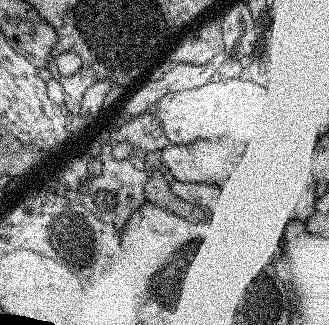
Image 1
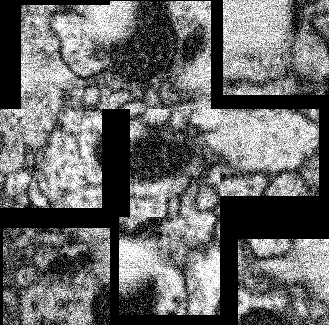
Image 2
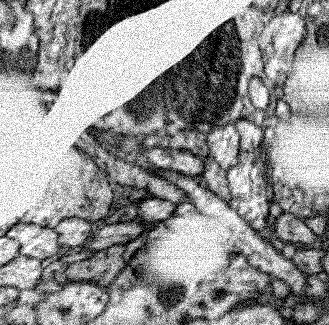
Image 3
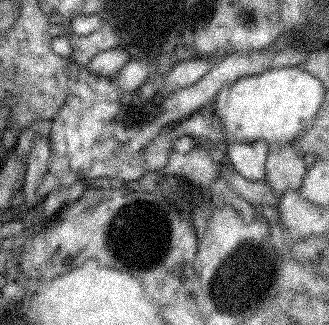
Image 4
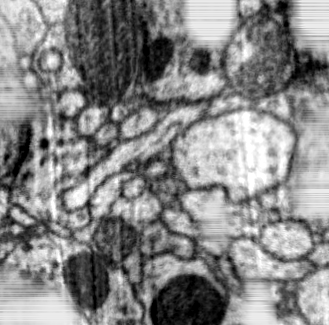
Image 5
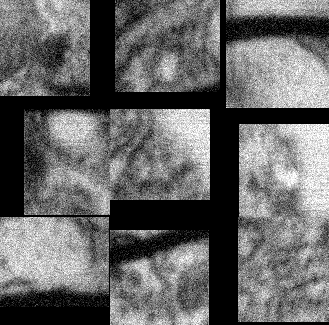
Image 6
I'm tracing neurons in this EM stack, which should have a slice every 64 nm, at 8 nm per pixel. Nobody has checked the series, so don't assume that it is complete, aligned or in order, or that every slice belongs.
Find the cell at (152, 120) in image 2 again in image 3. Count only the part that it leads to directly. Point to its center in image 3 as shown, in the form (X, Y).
(231, 141)

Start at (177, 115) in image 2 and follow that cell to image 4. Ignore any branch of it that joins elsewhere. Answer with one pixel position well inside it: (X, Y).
(150, 89)

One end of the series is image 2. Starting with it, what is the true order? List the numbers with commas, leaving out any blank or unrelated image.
2, 1, 4, 5, 6, 3

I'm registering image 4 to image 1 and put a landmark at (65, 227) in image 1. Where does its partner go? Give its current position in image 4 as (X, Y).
(129, 219)

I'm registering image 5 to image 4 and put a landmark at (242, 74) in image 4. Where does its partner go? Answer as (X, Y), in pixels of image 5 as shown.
(194, 116)

